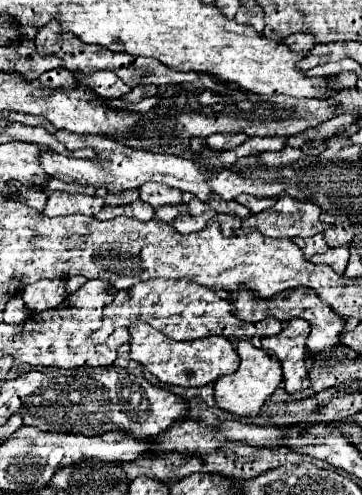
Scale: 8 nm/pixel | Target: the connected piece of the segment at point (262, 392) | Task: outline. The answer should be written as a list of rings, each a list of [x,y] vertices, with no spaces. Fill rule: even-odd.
[[[244,339],[238,341],[236,351],[240,357],[240,367],[236,373],[226,375],[214,383],[214,397],[216,397],[216,403],[220,405],[220,409],[224,409],[224,411],[230,411],[240,417],[256,417],[260,407],[264,405],[264,401],[278,389],[278,385],[282,381],[282,367],[272,351],[258,349]]]

